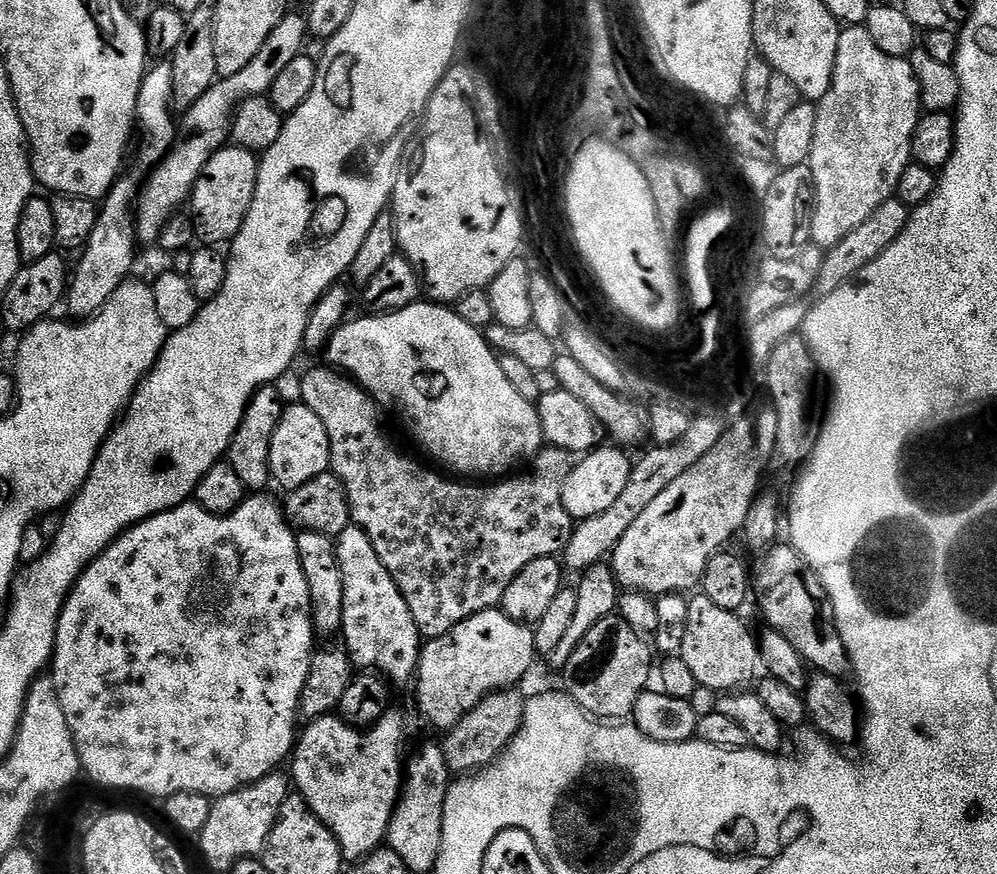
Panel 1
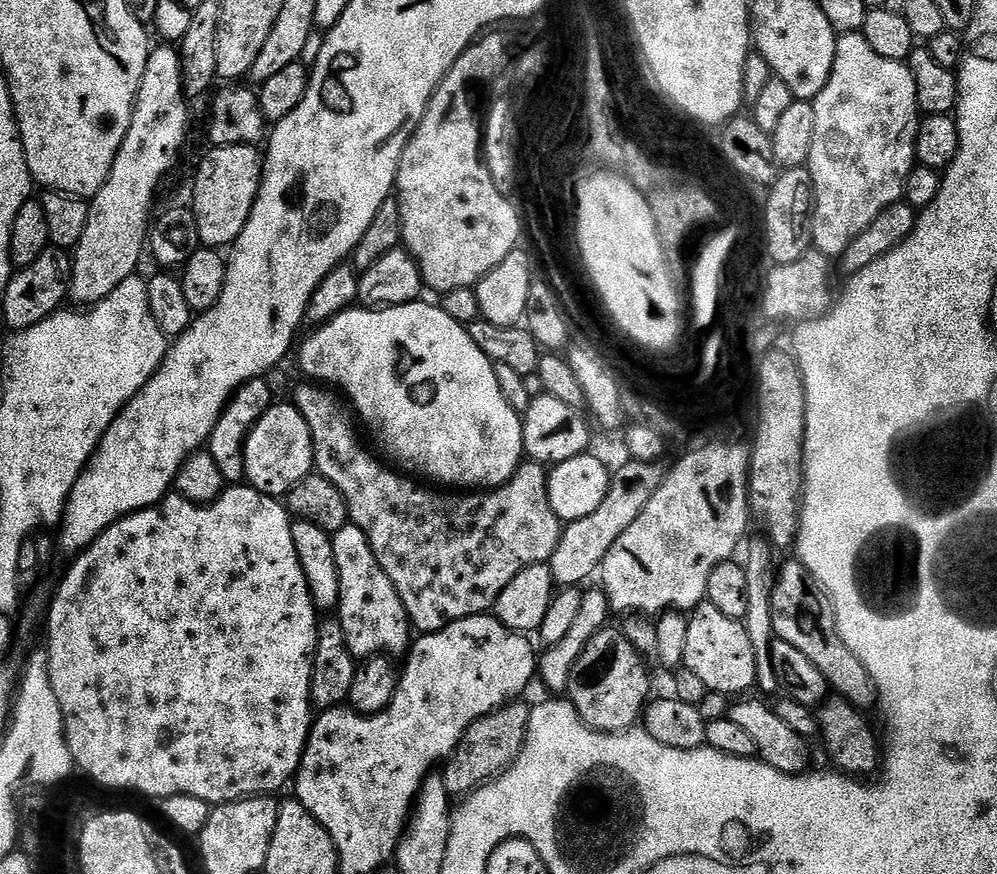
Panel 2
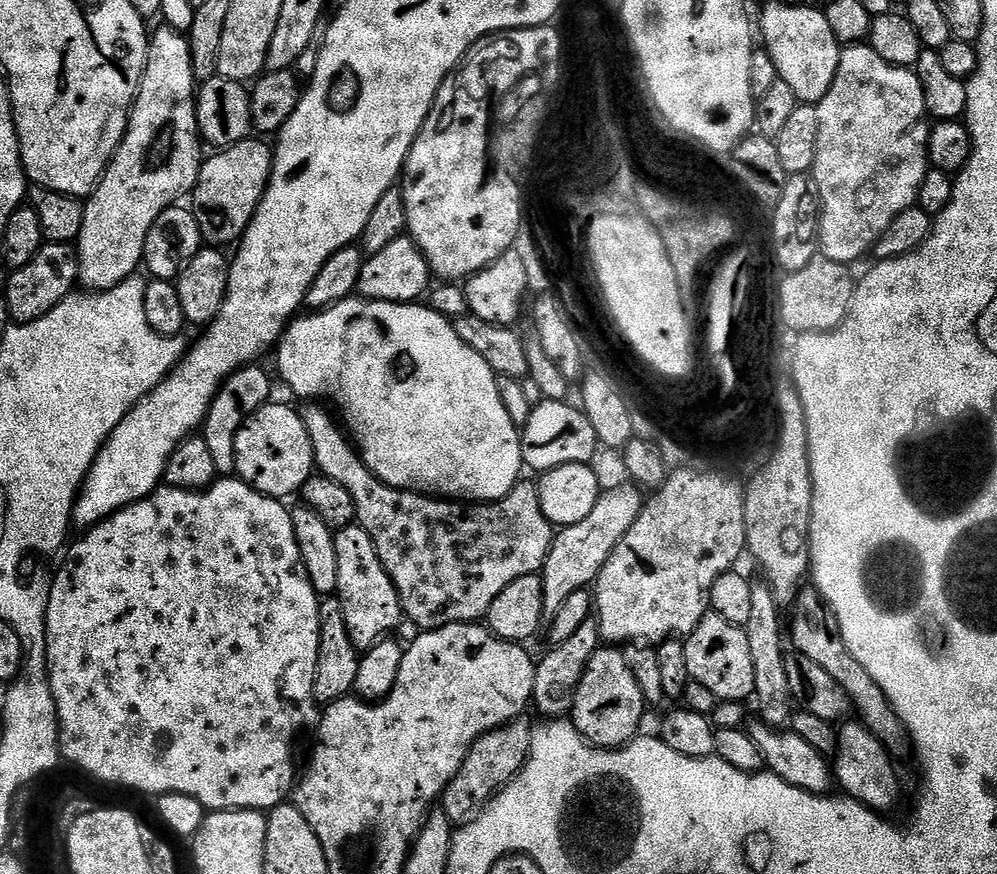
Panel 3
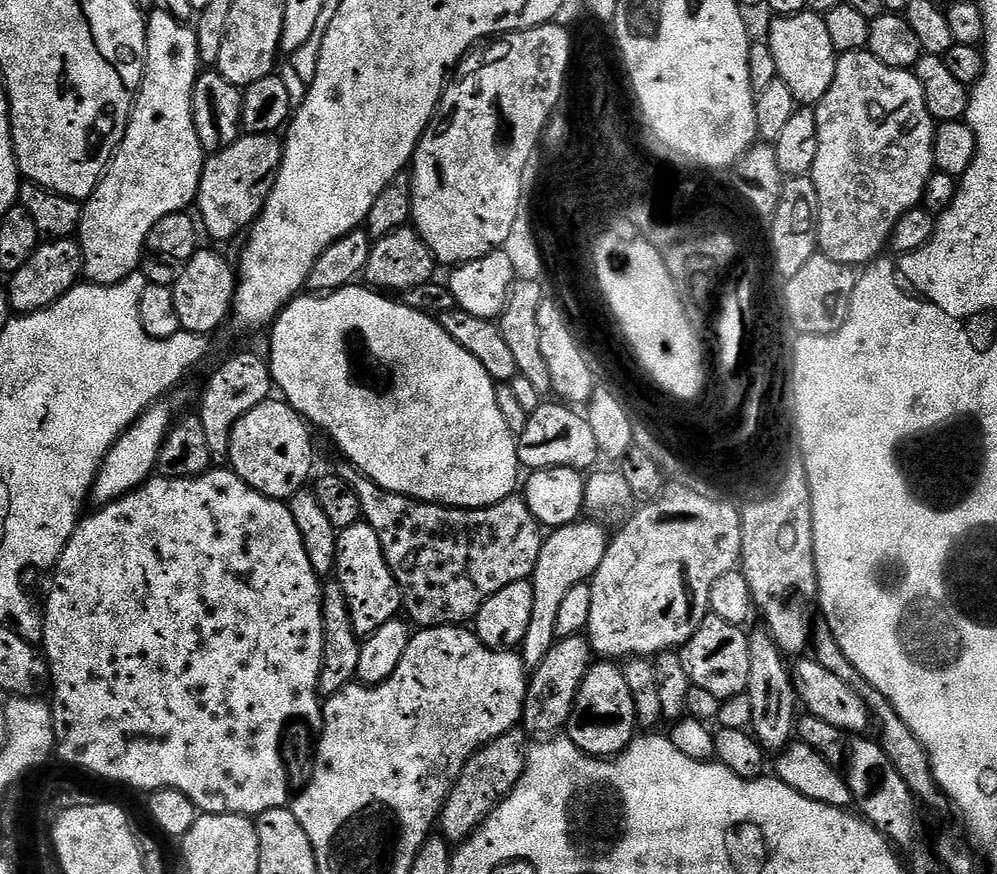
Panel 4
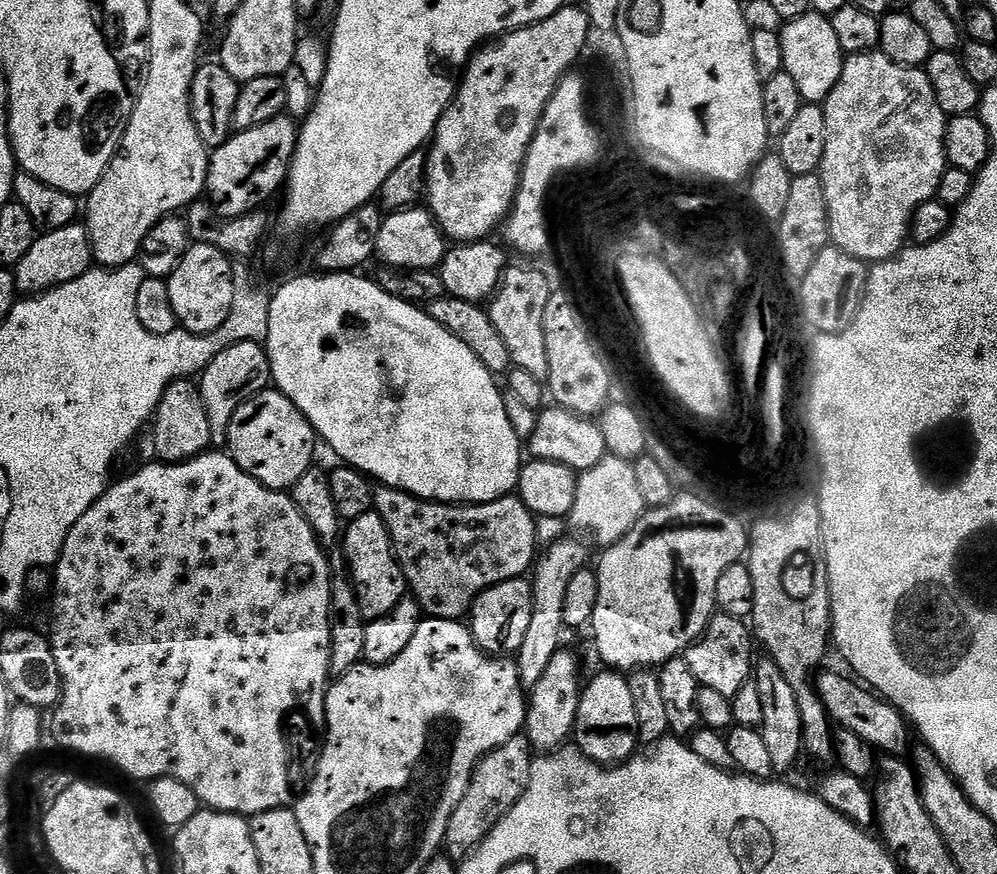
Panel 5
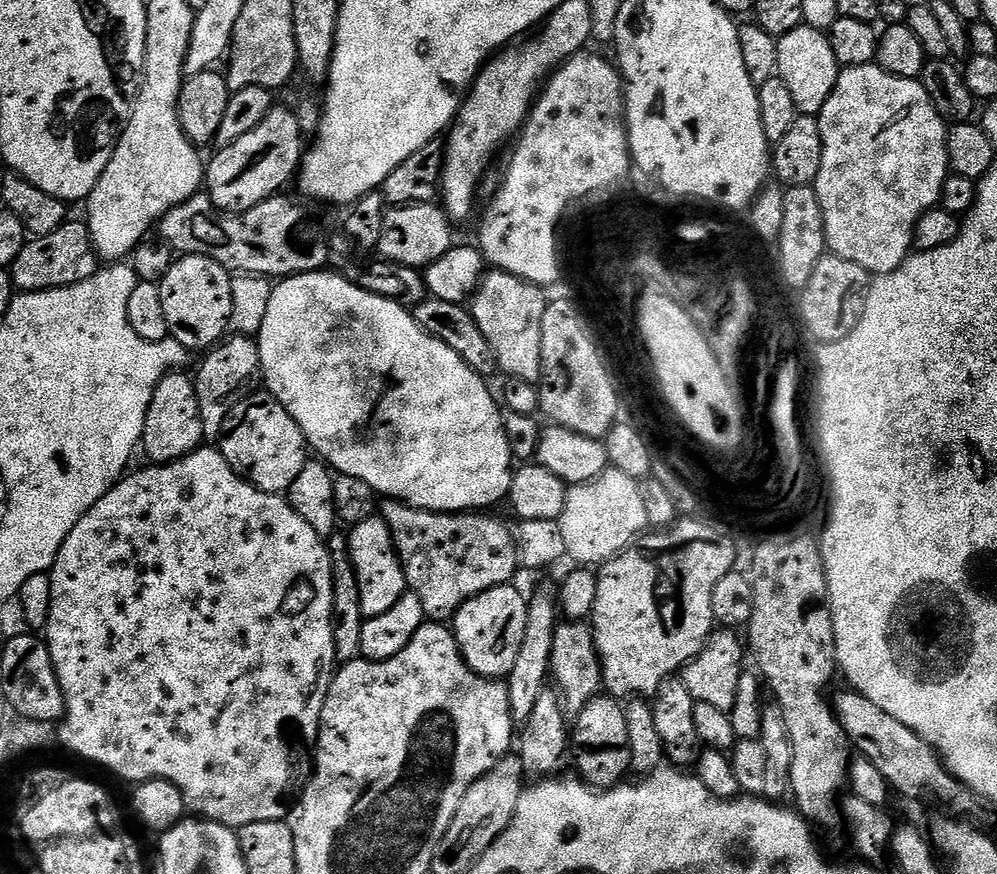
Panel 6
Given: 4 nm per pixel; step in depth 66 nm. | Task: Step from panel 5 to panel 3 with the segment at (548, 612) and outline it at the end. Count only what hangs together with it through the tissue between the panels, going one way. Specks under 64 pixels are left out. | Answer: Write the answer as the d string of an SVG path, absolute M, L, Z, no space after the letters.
M627 483L620 484L609 492L608 489L601 491L600 501L596 503L594 510L590 510L590 514L586 514L586 518L582 518L582 522L574 522L553 535L542 569L544 607L549 613L555 614L571 592L587 589L595 581L614 546L644 509L645 493L635 483Z

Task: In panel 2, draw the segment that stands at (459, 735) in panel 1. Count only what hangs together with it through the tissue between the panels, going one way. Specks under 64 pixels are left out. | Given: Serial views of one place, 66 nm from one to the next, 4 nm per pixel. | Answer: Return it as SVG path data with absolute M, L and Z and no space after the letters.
M513 702L482 717L474 722L464 731L464 737L458 742L458 746L452 751L442 768L444 785L449 797L467 798L481 788L483 784L496 779L504 769L519 756L524 748L524 739L528 733L528 723L532 708L529 705L520 704L524 702Z

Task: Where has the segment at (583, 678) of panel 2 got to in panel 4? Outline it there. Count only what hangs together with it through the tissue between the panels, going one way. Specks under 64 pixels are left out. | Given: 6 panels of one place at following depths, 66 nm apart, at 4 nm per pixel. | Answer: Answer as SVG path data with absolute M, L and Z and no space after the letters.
M616 662L593 663L588 673L584 675L584 681L576 695L576 707L573 708L572 716L568 719L567 739L574 741L588 756L615 758L632 743L637 732L636 707L634 706L634 698L630 694L630 686L626 686L623 667Z

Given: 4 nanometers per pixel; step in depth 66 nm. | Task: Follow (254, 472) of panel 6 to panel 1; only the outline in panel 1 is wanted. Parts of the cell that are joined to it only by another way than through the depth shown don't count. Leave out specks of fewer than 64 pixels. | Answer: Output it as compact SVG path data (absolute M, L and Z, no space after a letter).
M303 402L288 404L282 418L276 423L274 438L270 442L270 462L268 475L284 487L291 490L310 482L310 478L329 471L332 463L330 454L330 438L326 434L326 426L322 426L322 418L314 414Z

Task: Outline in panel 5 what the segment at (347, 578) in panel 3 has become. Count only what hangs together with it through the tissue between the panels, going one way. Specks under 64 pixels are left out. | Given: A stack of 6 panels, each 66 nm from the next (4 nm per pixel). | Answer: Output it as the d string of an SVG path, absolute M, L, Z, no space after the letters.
M373 510L362 514L362 518L347 521L342 532L342 551L361 616L368 622L388 616L390 610L394 610L394 606L405 599L409 587L404 580L400 563L392 552L388 528L378 512Z

